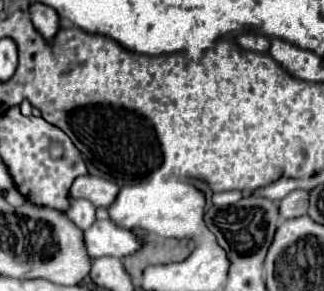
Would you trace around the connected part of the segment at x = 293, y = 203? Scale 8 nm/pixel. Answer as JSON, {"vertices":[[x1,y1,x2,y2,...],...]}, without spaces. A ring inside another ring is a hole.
{"vertices":[[294,190,284,200,280,200,280,216,282,218,304,216,306,206,308,206,308,190]]}

